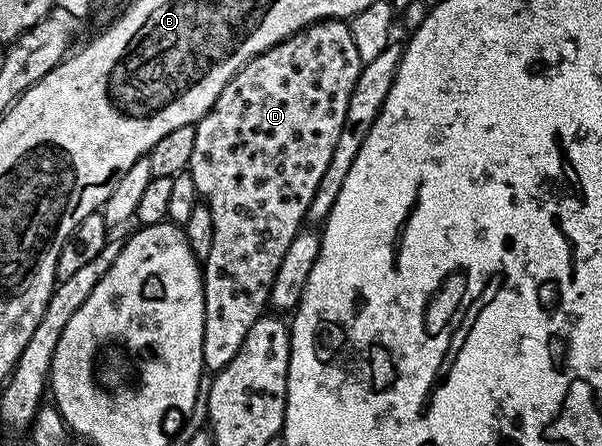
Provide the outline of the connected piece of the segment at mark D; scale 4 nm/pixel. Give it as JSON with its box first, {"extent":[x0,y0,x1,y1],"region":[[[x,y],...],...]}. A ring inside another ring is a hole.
{"extent":[188,21,361,371],"region":[[[347,21],[316,22],[250,59],[196,123],[194,156],[190,156],[188,170],[197,195],[210,208],[214,220],[214,244],[210,244],[210,256],[202,262],[205,371],[226,368],[238,348],[242,348],[246,332],[265,313],[278,264],[282,264],[290,240],[305,225],[318,180],[322,180],[322,172],[326,172],[326,164],[334,156],[334,144],[338,144],[338,132],[342,132],[342,120],[346,120],[346,104],[350,104],[350,92],[354,92],[361,65]]]}

